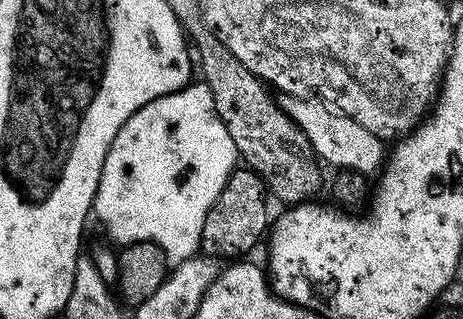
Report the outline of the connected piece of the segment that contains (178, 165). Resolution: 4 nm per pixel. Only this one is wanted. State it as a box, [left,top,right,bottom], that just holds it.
[93,85,237,265]

